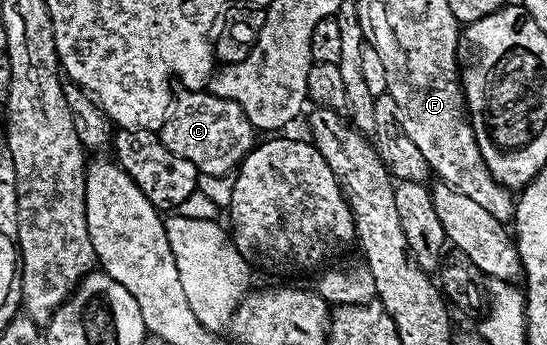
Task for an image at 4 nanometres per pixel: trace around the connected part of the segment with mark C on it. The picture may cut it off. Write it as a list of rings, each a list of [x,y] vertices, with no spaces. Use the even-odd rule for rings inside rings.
[[[207,90],[182,91],[176,97],[164,126],[159,133],[163,146],[179,158],[187,158],[200,174],[228,176],[240,165],[245,155],[255,147],[255,129],[233,100],[219,98]]]

